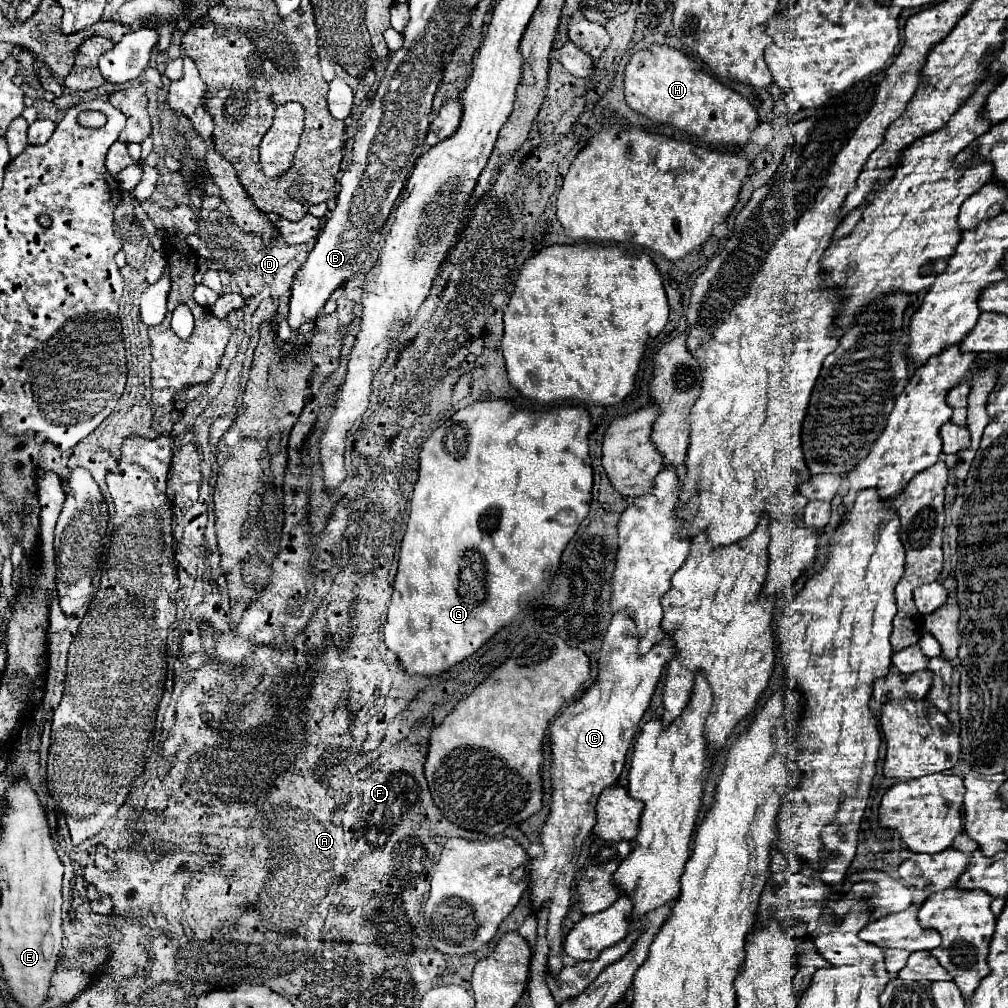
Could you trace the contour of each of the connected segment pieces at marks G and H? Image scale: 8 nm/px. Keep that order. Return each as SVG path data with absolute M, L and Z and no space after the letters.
M483 400L457 410L443 426L439 426L427 438L419 454L419 480L415 482L413 488L407 530L399 550L399 568L393 582L393 596L389 604L387 622L383 628L385 632L383 638L387 648L397 654L399 662L405 666L409 674L437 676L457 666L469 654L477 652L495 632L499 632L505 624L509 624L527 606L529 600L539 596L539 592L549 590L551 566L559 566L561 552L565 550L567 542L573 538L581 520L589 512L591 488L593 488L593 468L591 468L589 442L587 442L589 430L591 430L591 418L583 406L559 404L551 406L549 410L529 410L529 408L517 410L513 404L505 400Z
M653 44L631 56L625 66L625 100L633 110L655 122L671 124L707 142L725 146L747 144L759 124L757 110L747 98L701 70L695 58L665 44Z

